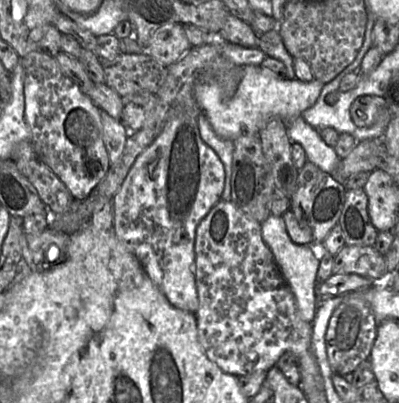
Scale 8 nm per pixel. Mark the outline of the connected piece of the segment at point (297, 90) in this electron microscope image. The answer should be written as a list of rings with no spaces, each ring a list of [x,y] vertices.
[[[246,65],[242,79],[232,99],[225,99],[215,81],[196,80],[194,97],[215,133],[224,139],[236,141],[247,134],[259,133],[271,119],[281,119],[289,124],[312,107],[318,100],[324,83],[314,79],[303,82],[297,79],[280,79],[264,67]]]

